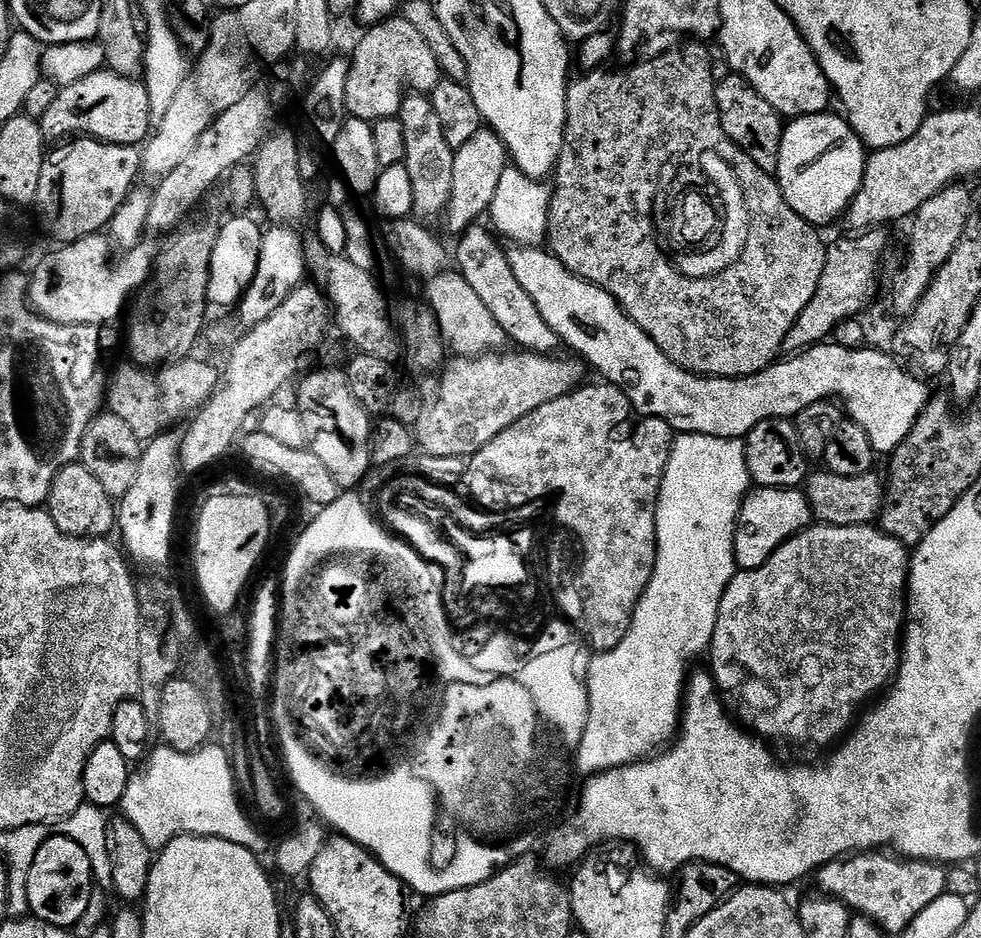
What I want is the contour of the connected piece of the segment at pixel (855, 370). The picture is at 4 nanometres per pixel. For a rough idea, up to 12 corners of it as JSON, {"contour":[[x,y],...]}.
{"contour":[[512,246],[538,314],[641,417],[744,440],[835,398],[891,454],[927,383],[825,342],[758,374],[699,376],[611,292]]}

